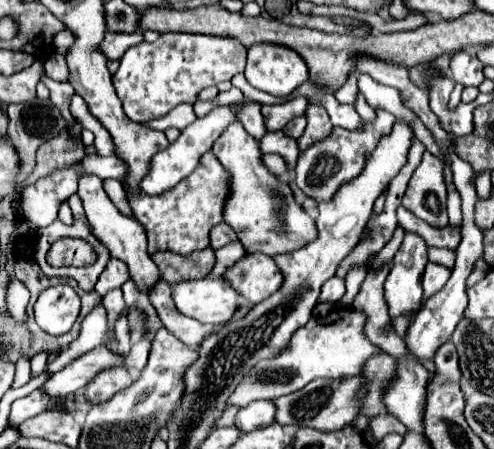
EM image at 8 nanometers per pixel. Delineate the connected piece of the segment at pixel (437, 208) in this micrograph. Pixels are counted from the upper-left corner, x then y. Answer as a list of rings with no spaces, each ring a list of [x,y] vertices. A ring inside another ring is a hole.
[[[424,153],[422,163],[416,167],[402,205],[424,219],[432,227],[446,227],[446,181],[444,181],[444,163],[432,153]]]

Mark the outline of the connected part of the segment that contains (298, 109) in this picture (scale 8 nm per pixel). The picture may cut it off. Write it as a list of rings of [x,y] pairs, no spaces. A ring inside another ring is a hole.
[[[296,97],[292,101],[286,101],[286,103],[280,103],[280,105],[262,105],[262,115],[266,117],[266,127],[268,131],[278,131],[278,129],[284,129],[284,125],[302,115],[308,107],[308,99],[306,97]]]

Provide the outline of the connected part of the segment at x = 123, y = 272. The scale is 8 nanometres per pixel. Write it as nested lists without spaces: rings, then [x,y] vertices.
[[[112,257],[108,267],[104,269],[104,273],[100,275],[100,279],[96,283],[96,293],[106,295],[108,291],[120,287],[124,281],[128,281],[128,267],[120,259]]]

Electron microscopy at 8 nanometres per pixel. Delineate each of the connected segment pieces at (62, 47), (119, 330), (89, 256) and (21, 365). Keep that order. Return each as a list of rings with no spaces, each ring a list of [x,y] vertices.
[[[68,29],[60,31],[58,35],[54,35],[54,51],[56,53],[64,53],[68,45],[70,45],[70,31]]]
[[[124,315],[116,321],[115,333],[117,338],[116,352],[125,357],[131,350],[131,335],[128,327],[128,321],[124,319]]]
[[[72,237],[58,239],[46,255],[46,261],[52,267],[64,267],[64,265],[86,267],[86,265],[92,265],[96,259],[98,255],[90,243],[86,243],[84,239],[72,239]]]
[[[20,355],[18,363],[16,363],[16,379],[14,379],[14,387],[20,387],[24,383],[30,381],[30,357],[28,355]]]

